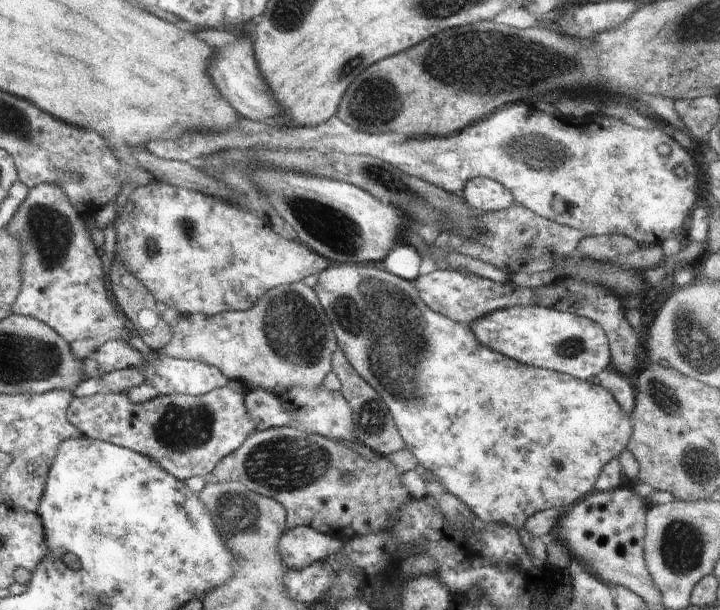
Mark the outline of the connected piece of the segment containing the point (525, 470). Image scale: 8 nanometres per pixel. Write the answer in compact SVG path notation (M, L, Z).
M340 263L330 265L318 275L318 282L314 289L320 304L323 306L326 316L330 319L337 348L346 355L353 369L368 383L370 388L378 392L382 402L386 404L393 422L404 442L404 449L410 452L417 461L418 468L423 472L431 471L436 480L458 500L462 500L472 513L484 522L490 524L508 524L516 530L524 526L524 522L537 512L552 509L568 509L576 502L588 497L594 490L594 484L602 472L602 468L618 457L627 449L630 436L632 436L631 414L626 414L618 402L601 385L593 384L591 380L578 380L570 378L551 370L540 370L524 366L516 360L510 360L502 354L498 354L490 347L484 346L473 333L470 326L456 322L447 316L434 312L419 297L415 281L407 281L398 278L387 270L375 268L374 264Z

